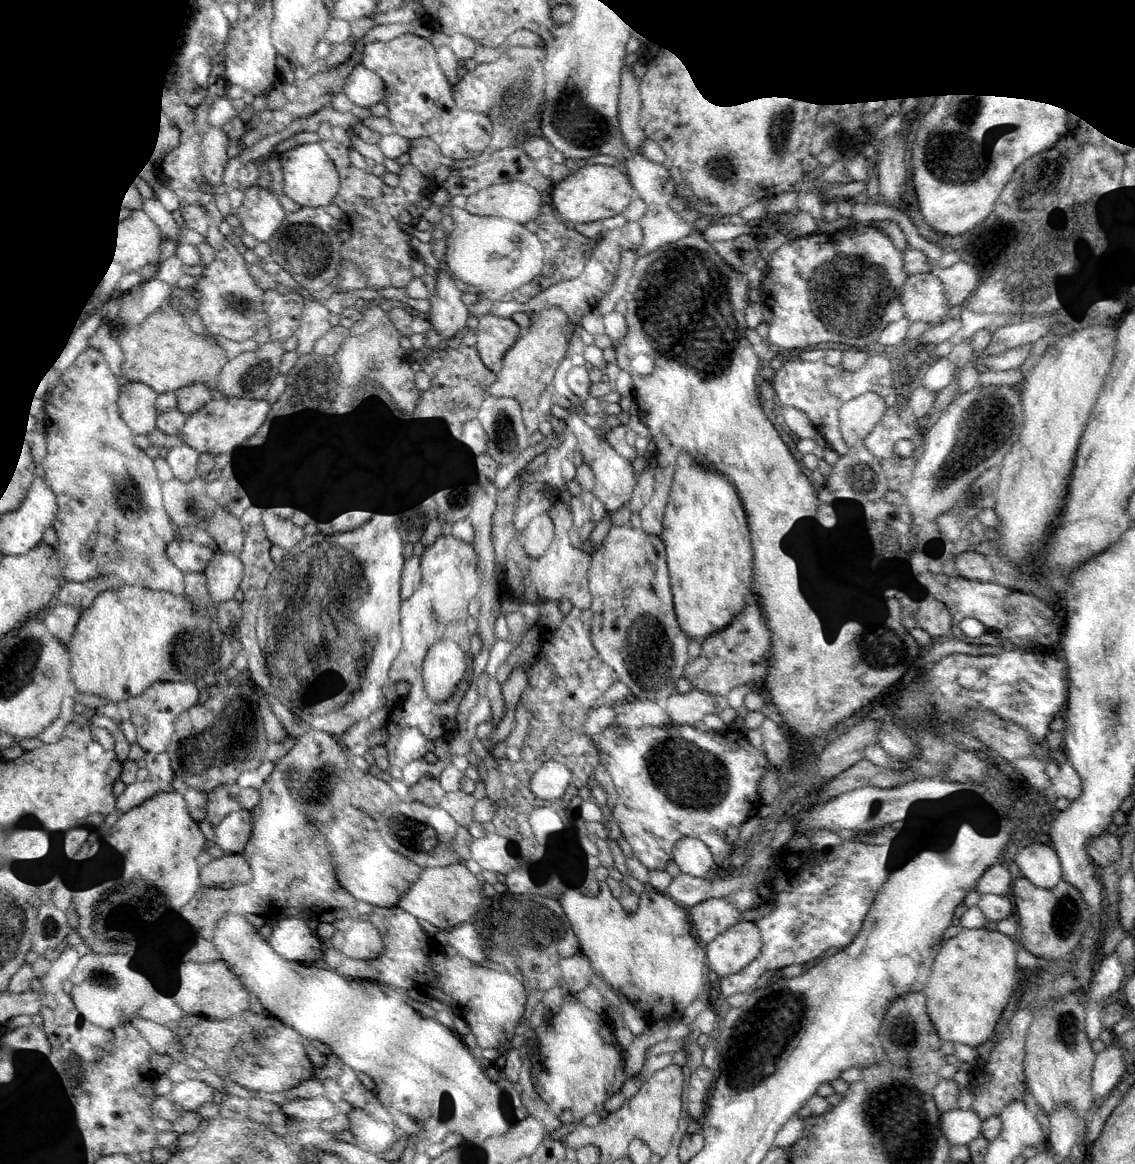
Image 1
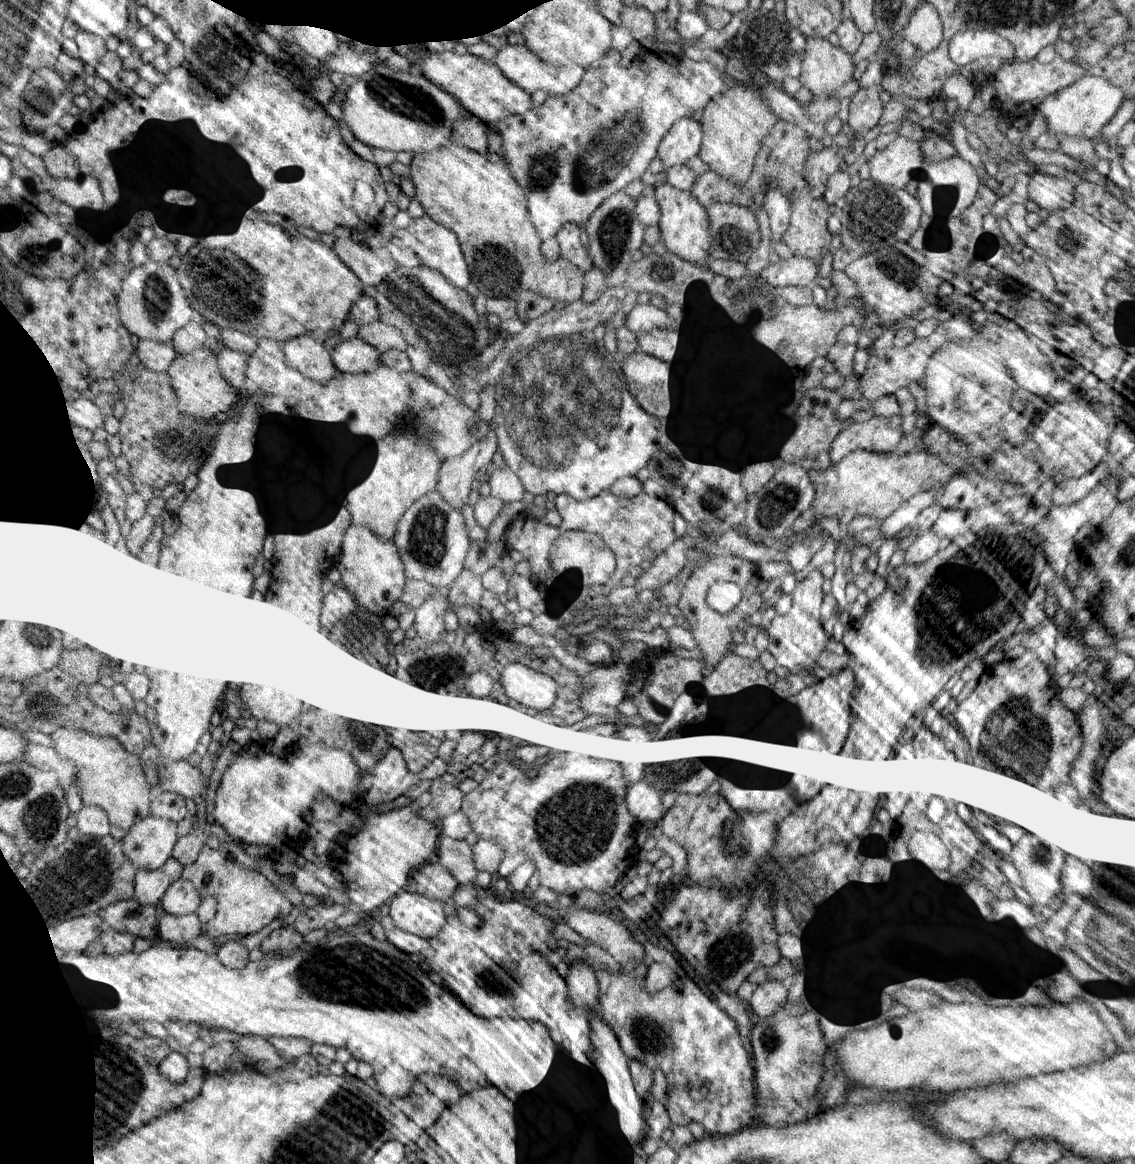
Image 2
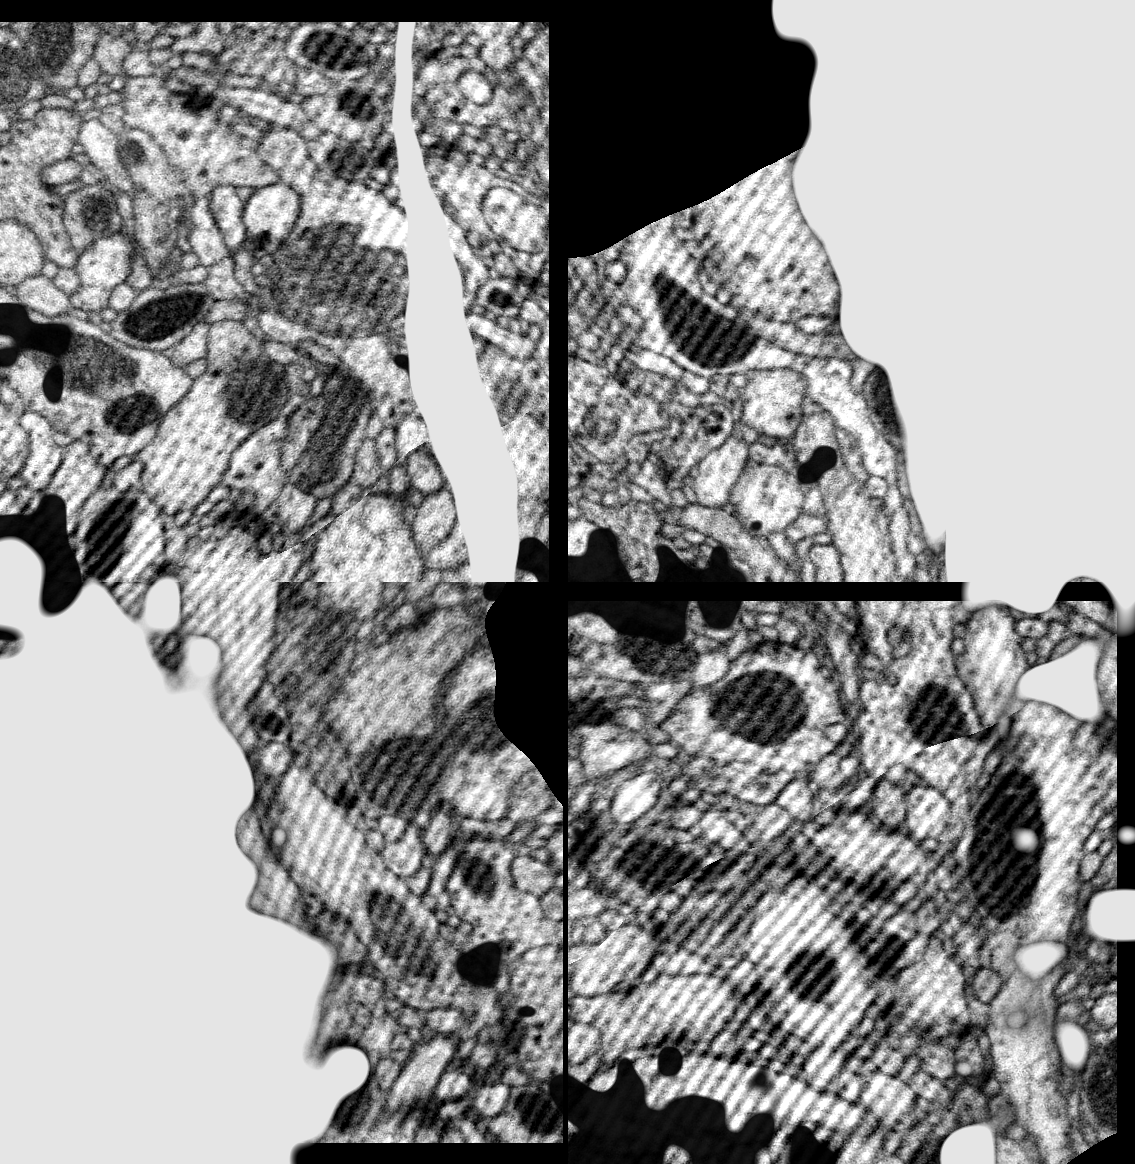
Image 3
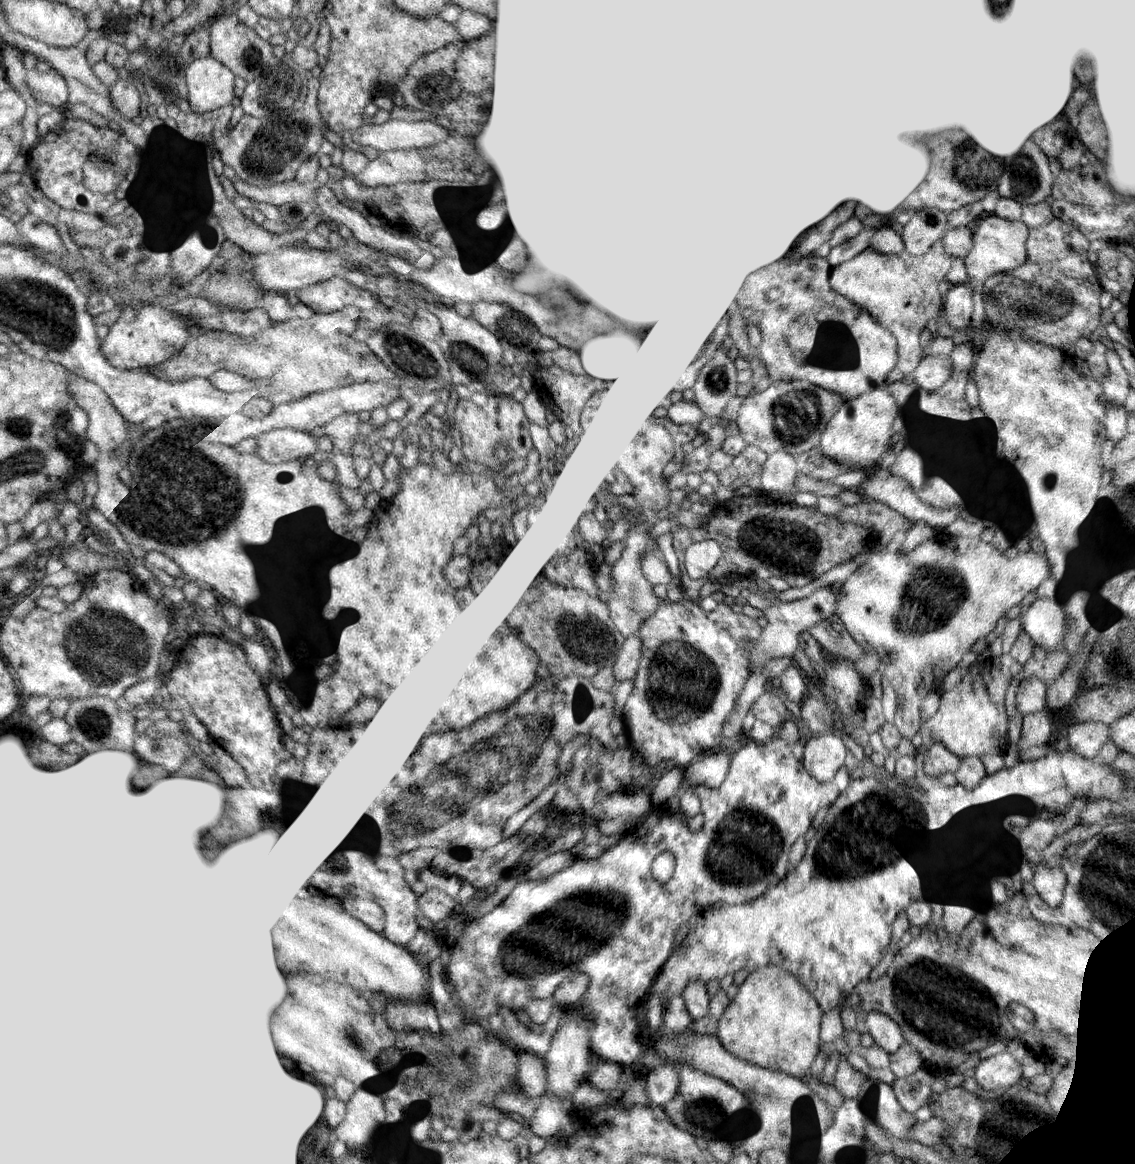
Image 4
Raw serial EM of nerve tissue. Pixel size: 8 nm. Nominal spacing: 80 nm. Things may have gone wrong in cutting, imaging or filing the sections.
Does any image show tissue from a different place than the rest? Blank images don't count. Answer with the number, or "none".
none

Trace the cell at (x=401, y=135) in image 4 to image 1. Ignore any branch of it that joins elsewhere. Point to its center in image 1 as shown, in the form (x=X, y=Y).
(x=315, y=325)

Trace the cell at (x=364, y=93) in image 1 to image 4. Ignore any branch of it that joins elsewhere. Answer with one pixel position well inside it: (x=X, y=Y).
(x=124, y=99)

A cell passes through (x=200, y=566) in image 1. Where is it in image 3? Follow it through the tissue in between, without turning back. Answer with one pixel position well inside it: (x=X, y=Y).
(x=191, y=347)

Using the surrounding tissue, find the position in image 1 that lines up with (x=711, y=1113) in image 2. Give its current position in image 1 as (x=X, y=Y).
(x=1038, y=705)

